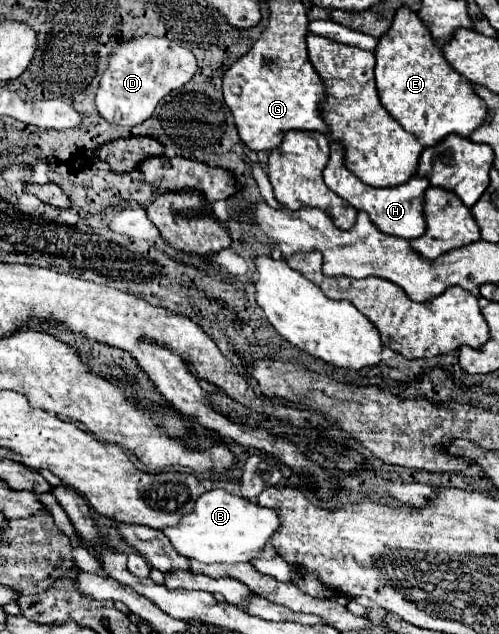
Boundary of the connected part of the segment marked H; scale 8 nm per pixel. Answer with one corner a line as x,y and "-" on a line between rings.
336,141
330,143
330,161
324,171
324,183
344,201
348,201
356,211
366,211
374,225
388,235
404,237
404,239
414,239
420,237
426,229
424,223
424,213
422,213
422,201
424,201
424,191
428,189
428,179
412,177
408,183
398,185
398,187
386,187
386,189
376,189
366,183
362,183
358,177
354,177
344,163
344,147

